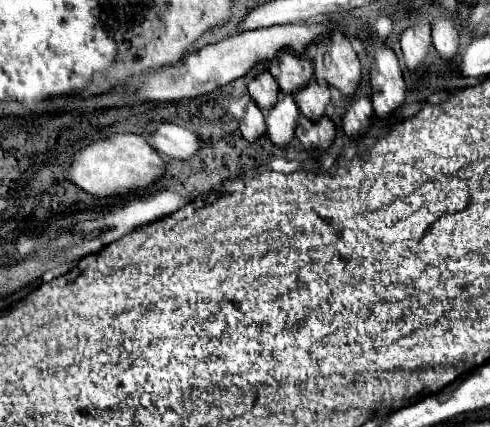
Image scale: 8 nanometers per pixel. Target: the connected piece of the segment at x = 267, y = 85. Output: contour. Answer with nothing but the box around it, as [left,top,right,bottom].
[249,68,279,110]

